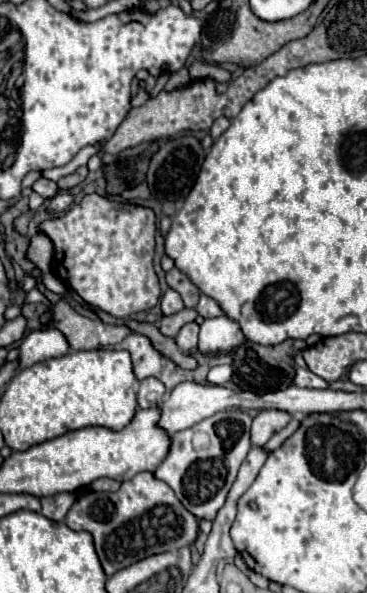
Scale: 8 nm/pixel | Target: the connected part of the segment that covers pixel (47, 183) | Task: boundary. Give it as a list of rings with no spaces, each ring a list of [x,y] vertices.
[[[43,176],[33,184],[33,190],[37,192],[37,194],[41,194],[43,198],[53,198],[57,192],[59,192],[59,186],[55,184],[55,182],[51,182],[51,180],[45,180]]]

